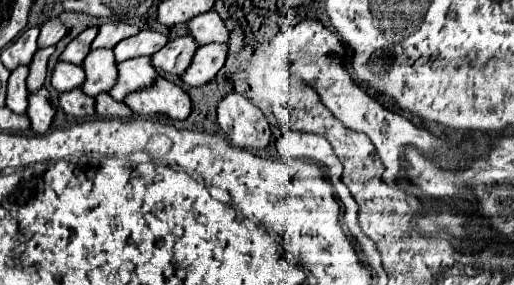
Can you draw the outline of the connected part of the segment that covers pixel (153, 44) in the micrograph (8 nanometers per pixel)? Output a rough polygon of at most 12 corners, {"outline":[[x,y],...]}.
{"outline":[[146,29],[122,39],[114,47],[116,61],[152,57],[168,41]]}

